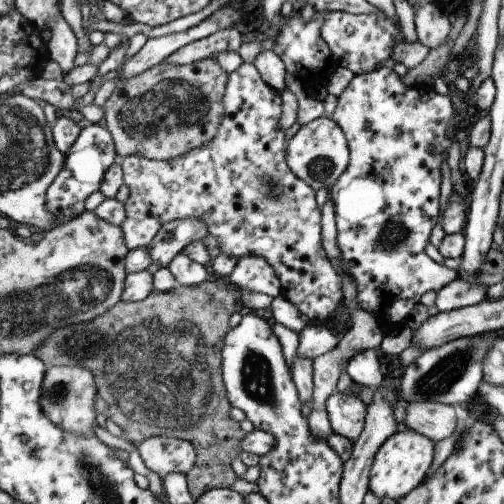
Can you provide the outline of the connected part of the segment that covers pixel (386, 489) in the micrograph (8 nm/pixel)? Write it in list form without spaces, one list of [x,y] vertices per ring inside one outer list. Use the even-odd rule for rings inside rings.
[[[410,429],[389,436],[373,456],[368,475],[368,490],[381,501],[389,498],[397,501],[409,495],[426,478],[432,461],[434,443]]]

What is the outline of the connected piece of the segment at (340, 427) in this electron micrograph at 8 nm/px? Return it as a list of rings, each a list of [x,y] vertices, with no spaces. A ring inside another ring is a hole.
[[[335,391],[325,400],[324,408],[332,432],[351,442],[359,437],[366,414],[366,406],[359,398]]]

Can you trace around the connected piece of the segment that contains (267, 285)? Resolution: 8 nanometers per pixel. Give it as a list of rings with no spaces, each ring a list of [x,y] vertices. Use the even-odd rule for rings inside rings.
[[[247,256],[239,260],[235,271],[226,280],[240,293],[267,294],[273,299],[285,294],[275,270],[262,257]]]

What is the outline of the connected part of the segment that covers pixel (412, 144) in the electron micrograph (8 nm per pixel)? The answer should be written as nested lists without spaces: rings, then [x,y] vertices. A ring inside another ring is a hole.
[[[380,67],[370,71],[353,76],[347,87],[337,97],[337,106],[332,114],[329,115],[340,126],[345,138],[349,144],[349,166],[337,179],[337,182],[330,188],[331,201],[334,205],[336,238],[335,243],[340,255],[340,266],[354,283],[356,292],[355,303],[371,314],[381,330],[382,335],[391,335],[397,324],[397,332],[407,327],[407,319],[411,316],[411,309],[419,303],[421,295],[428,291],[439,291],[450,281],[453,281],[457,275],[455,270],[449,270],[440,263],[433,262],[424,252],[425,245],[429,241],[431,229],[435,226],[439,217],[439,190],[440,190],[440,163],[445,157],[445,148],[450,145],[450,140],[445,135],[448,125],[459,126],[461,123],[455,114],[450,101],[449,94],[440,96],[436,94],[431,86],[419,84],[418,86],[407,87],[402,84],[402,80],[389,68]]]

